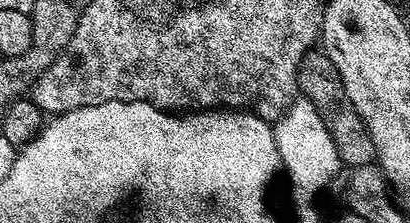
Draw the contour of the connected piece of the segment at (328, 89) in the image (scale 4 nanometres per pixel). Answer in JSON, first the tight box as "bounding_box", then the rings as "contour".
{"bounding_box":[299,49,376,168],"contour":[[[312,49],[301,61],[299,66],[299,90],[302,98],[308,99],[317,109],[325,129],[329,129],[329,137],[333,137],[333,145],[339,154],[340,164],[348,168],[366,167],[376,162],[373,137],[369,137],[369,129],[365,121],[353,109],[353,101],[349,101],[349,93],[345,93],[345,85],[341,81],[341,73],[329,61],[329,57],[322,50]]]}

